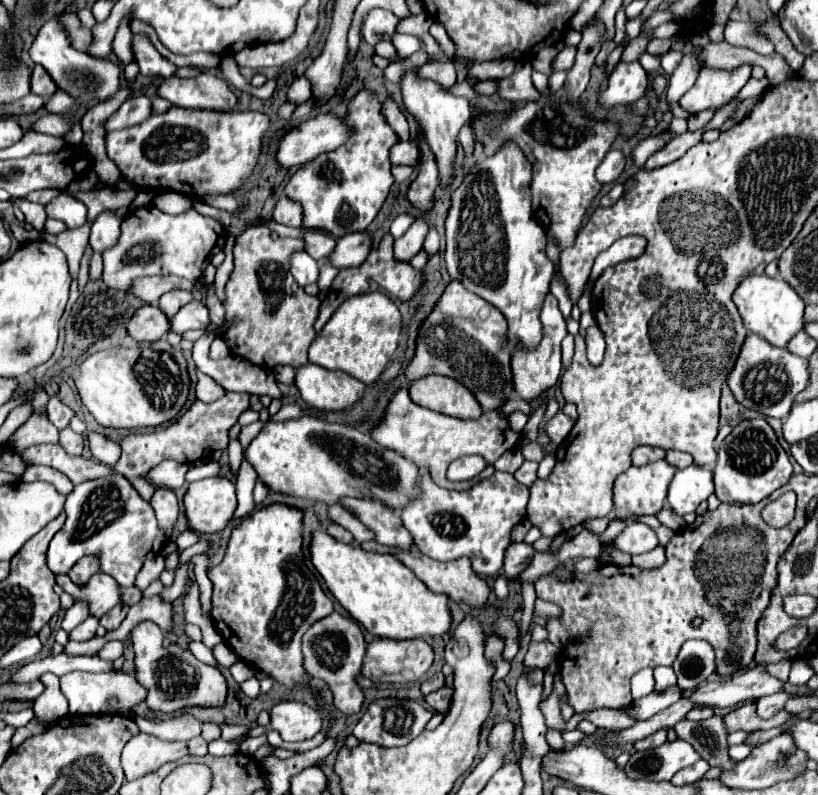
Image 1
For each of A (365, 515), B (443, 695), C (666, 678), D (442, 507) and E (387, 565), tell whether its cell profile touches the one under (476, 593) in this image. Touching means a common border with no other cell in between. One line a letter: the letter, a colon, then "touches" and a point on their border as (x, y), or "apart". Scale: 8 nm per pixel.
A: touches (392, 545)
B: apart
C: apart
D: touches (446, 560)
E: touches (395, 557)

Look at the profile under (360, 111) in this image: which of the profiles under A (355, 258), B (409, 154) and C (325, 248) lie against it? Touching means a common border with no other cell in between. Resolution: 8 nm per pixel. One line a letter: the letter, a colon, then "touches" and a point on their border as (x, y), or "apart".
A: touches (356, 231)
B: touches (388, 152)
C: touches (318, 230)

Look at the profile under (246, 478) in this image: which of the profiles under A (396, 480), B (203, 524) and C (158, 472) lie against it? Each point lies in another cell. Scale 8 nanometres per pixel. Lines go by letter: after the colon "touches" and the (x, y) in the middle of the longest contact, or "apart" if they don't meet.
A: touches (252, 466)
B: touches (237, 500)
C: apart

